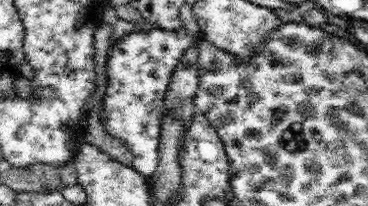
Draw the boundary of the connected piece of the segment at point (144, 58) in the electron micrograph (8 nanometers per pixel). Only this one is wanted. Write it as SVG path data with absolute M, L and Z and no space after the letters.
M136 30L119 39L107 55L107 88L99 114L104 129L129 147L133 153L132 166L144 176L151 177L157 170L166 92L182 53L192 45L186 33L173 35Z

